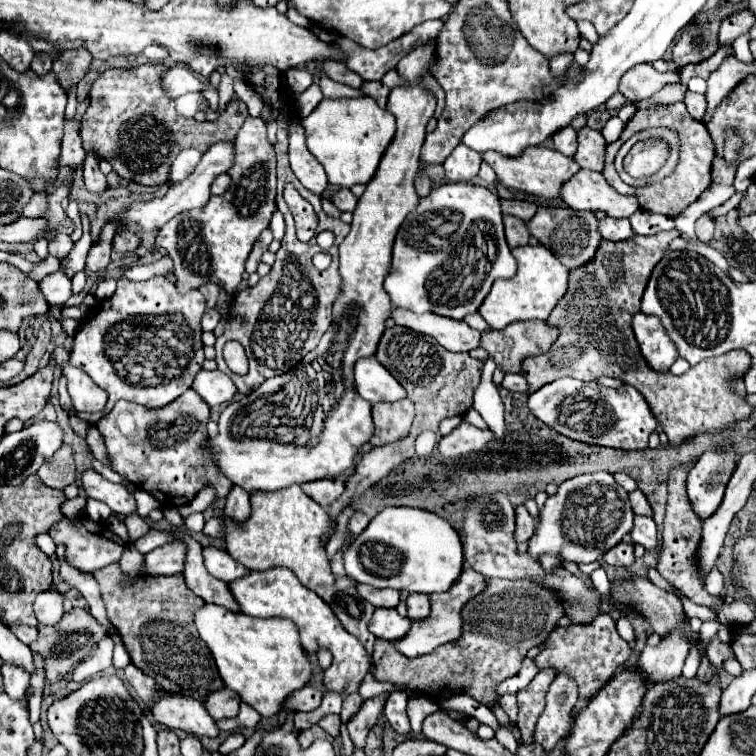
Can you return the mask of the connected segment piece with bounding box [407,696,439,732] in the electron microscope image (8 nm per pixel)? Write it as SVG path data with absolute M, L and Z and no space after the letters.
M421 696L421 698L411 698L409 704L407 704L407 714L409 714L409 720L411 720L413 732L419 732L419 730L421 730L421 722L423 722L429 714L433 714L433 712L437 712L437 710L439 710L437 702L433 702L433 700L425 698L425 696Z

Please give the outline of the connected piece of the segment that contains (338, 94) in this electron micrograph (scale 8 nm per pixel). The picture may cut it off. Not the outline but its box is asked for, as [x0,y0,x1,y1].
[319,76,365,100]

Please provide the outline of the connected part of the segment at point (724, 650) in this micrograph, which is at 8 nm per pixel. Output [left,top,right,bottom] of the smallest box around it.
[707,636,733,668]

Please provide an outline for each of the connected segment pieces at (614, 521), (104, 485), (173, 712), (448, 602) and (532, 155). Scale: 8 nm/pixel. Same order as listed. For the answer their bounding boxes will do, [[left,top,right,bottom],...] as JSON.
[[529,472,633,566],[81,470,137,516],[153,696,219,738],[393,568,487,658],[483,146,581,200]]

